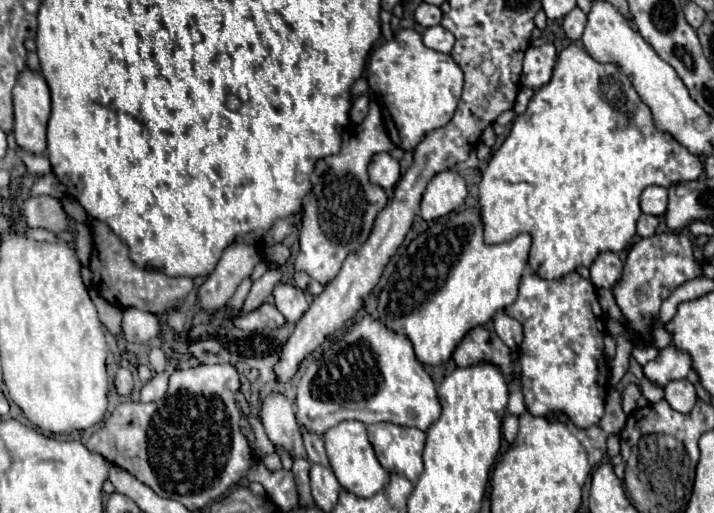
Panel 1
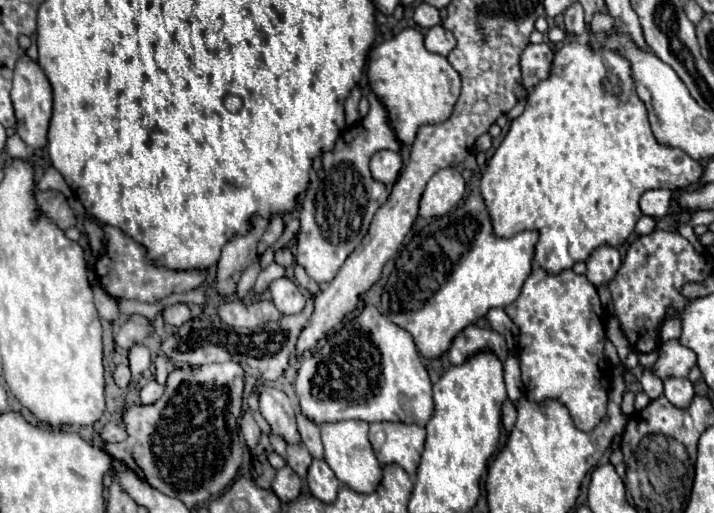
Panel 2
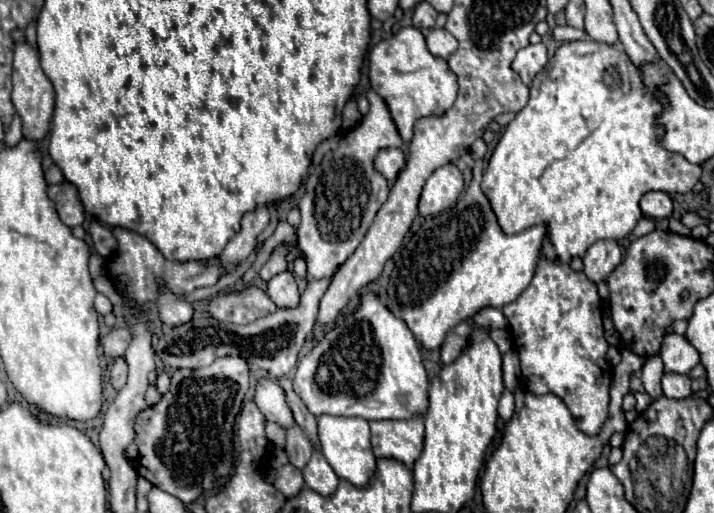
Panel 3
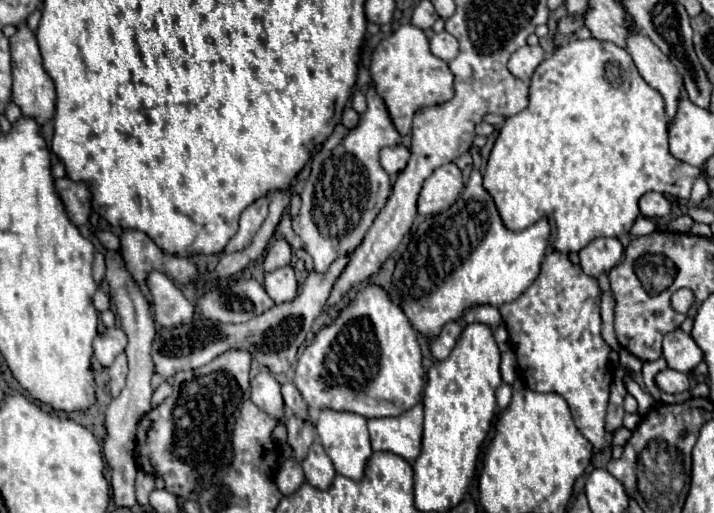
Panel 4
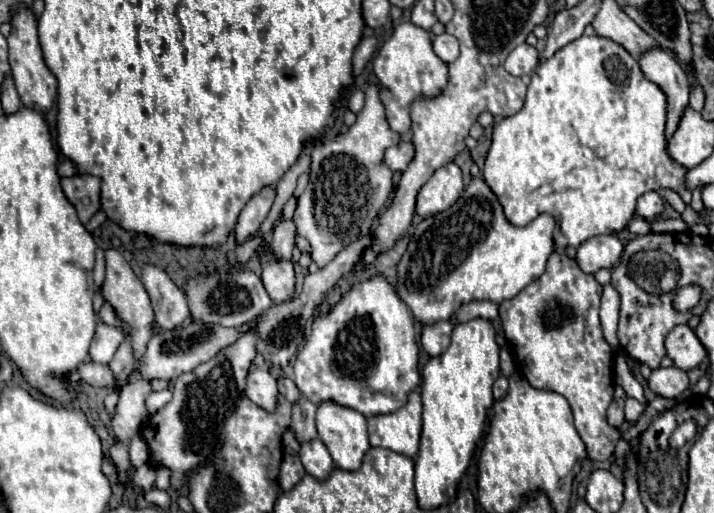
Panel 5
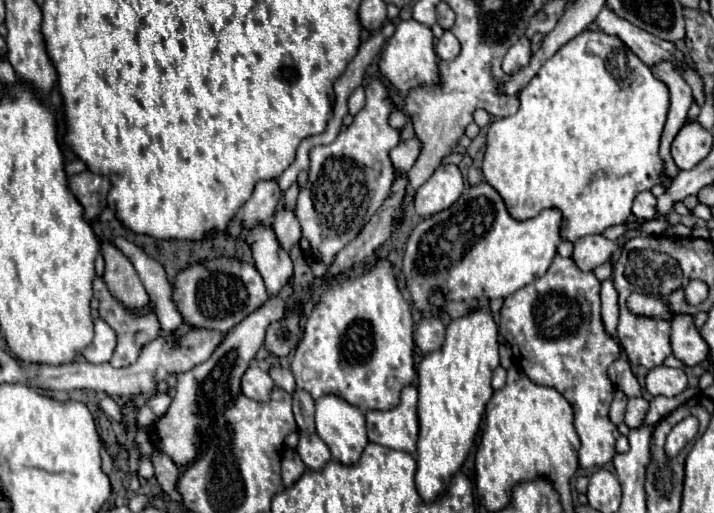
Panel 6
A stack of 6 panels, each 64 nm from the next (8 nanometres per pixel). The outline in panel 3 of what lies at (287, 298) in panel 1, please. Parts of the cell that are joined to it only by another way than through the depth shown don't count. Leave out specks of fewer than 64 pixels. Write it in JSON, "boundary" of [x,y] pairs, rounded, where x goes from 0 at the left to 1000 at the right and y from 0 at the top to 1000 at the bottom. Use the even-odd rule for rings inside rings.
{"boundary":[[[395,530],[392,538],[384,538],[375,550],[375,565],[378,565],[378,585],[389,600],[415,600],[420,593],[420,569],[409,530]]]}

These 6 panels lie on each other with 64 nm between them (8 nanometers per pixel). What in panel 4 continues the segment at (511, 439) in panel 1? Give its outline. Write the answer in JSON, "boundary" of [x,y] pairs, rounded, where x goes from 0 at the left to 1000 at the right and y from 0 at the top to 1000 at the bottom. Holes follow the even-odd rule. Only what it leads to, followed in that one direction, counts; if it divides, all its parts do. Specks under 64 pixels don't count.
{"boundary":[[[703,749],[697,760],[695,760],[695,780],[697,780],[697,795],[700,799],[709,799],[711,788],[714,788],[714,776],[717,776],[717,760],[711,749]]]}

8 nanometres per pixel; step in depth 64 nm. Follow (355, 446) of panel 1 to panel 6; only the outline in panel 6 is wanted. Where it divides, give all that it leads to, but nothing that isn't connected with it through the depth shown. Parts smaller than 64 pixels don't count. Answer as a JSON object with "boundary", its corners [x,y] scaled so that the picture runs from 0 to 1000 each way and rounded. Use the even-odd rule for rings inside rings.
{"boundary":[[[451,772],[448,780],[443,780],[443,842],[462,873],[465,893],[473,897],[476,904],[499,904],[499,897],[504,897],[510,873],[515,869],[510,803],[501,799],[499,791],[476,780],[473,772]]]}

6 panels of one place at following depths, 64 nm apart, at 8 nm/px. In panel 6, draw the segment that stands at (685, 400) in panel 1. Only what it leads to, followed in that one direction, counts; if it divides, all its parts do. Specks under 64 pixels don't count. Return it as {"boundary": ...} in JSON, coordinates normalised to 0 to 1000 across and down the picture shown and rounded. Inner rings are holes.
{"boundary":[[[913,717],[905,733],[905,760],[913,772],[950,772],[964,756],[964,737],[952,717]]]}

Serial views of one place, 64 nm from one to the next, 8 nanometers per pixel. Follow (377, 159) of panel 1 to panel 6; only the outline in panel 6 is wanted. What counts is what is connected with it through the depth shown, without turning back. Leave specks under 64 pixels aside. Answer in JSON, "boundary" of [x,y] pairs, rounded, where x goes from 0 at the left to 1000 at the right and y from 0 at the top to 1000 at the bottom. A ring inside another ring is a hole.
{"boundary":[[[574,269],[574,273],[566,273],[555,288],[546,292],[546,312],[549,312],[549,324],[555,331],[571,335],[571,327],[580,320],[585,300],[588,300],[588,277],[583,269]]]}

